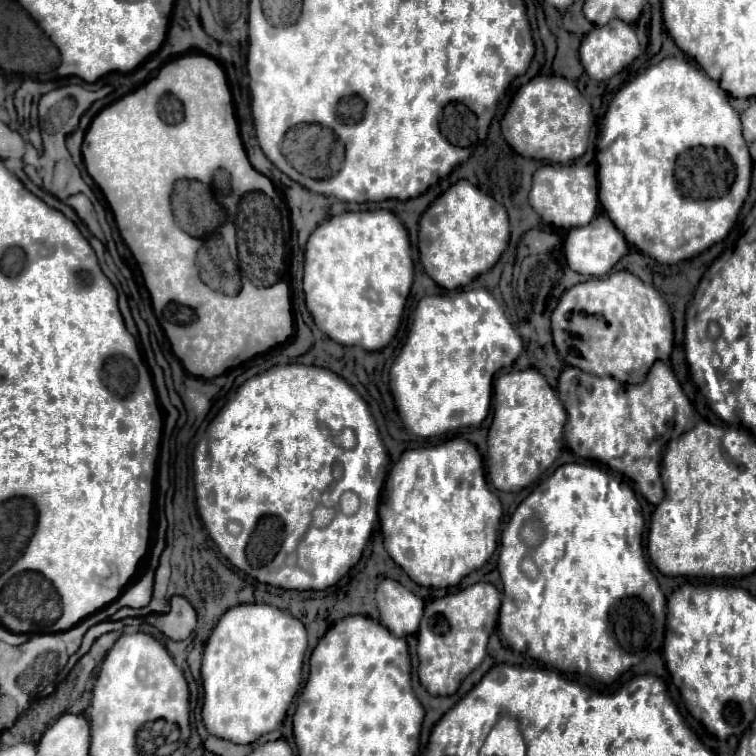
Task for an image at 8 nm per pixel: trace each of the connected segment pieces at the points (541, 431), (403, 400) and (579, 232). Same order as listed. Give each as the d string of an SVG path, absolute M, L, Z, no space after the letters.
M535 369L499 375L495 381L493 423L489 429L487 473L495 489L521 491L531 485L559 455L567 413L557 393Z
M487 289L423 297L399 357L391 367L391 393L399 417L413 435L435 437L479 425L491 405L491 385L499 369L511 367L523 341Z
M599 213L589 225L571 229L565 239L565 257L567 257L569 267L573 271L577 271L581 275L589 275L589 277L605 275L627 251L629 251L629 245L625 241L625 237L619 233L619 229L613 225L613 221L603 213Z

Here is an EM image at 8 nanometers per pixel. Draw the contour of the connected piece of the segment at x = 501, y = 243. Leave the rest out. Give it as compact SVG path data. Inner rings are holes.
M469 181L451 185L419 221L419 255L427 275L443 289L453 291L487 273L509 243L509 219L503 205L481 193Z

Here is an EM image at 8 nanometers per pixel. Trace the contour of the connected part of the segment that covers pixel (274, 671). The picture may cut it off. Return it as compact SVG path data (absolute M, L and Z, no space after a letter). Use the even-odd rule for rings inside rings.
M245 603L231 607L215 625L203 653L201 679L205 689L203 723L207 731L231 743L253 743L257 737L275 731L285 719L287 709L301 685L303 655L307 649L307 631L303 623L289 613L267 603Z

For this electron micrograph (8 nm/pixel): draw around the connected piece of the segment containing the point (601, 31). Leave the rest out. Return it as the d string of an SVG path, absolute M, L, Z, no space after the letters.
M613 19L603 27L593 27L585 35L581 49L579 49L579 57L581 57L581 63L585 67L585 73L591 79L605 81L605 79L611 79L613 75L617 75L621 69L625 69L639 55L639 49L641 47L639 47L639 41L637 41L633 27L621 19Z

